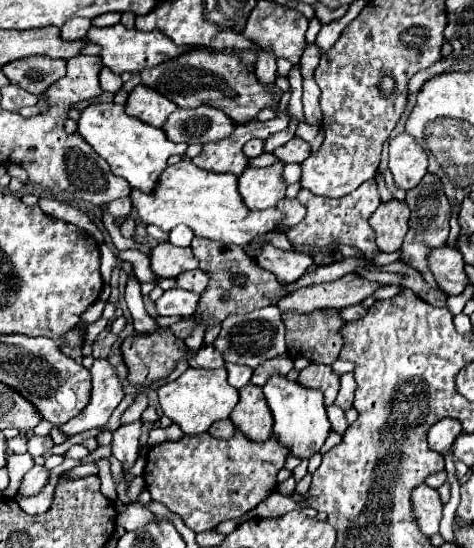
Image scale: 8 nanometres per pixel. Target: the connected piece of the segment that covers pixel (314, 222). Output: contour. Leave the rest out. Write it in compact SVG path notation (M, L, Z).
M375 180L361 184L357 190L353 190L351 194L347 194L343 198L337 198L337 200L315 196L309 190L299 190L297 200L305 204L307 216L287 232L287 238L293 246L309 250L309 248L327 248L327 246L349 244L349 246L359 248L365 254L365 258L373 258L379 252L375 246L375 232L369 226L369 218L381 204Z

